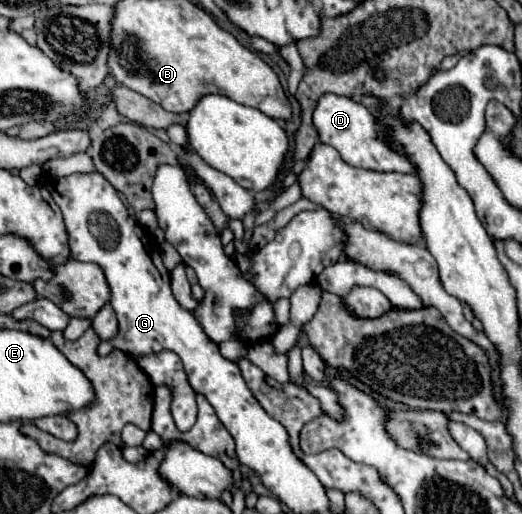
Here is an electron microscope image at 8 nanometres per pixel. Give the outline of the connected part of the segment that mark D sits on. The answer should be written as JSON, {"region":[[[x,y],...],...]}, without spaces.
{"region":[[[324,93],[320,95],[314,115],[312,115],[314,127],[320,135],[320,141],[326,145],[332,145],[340,157],[354,165],[354,167],[362,167],[362,169],[372,169],[372,171],[400,171],[400,173],[414,173],[412,163],[404,157],[394,153],[382,135],[382,127],[376,123],[374,115],[360,103],[356,103],[350,97],[340,97],[340,95],[332,95],[332,93]]]}

